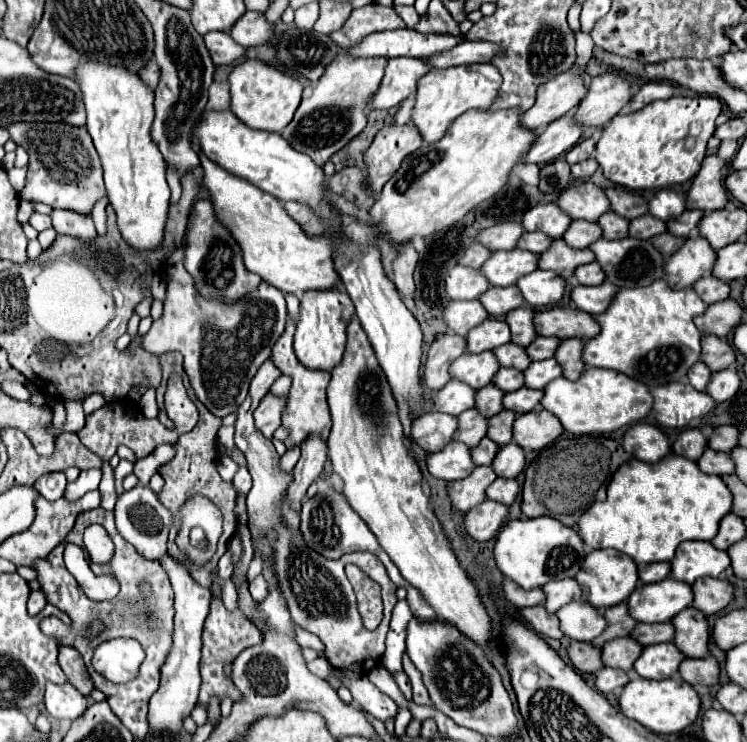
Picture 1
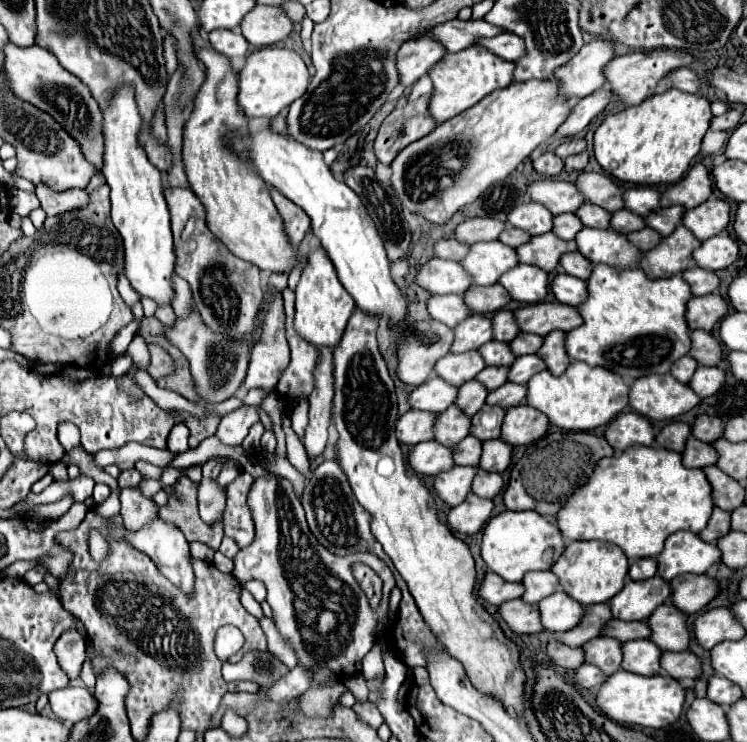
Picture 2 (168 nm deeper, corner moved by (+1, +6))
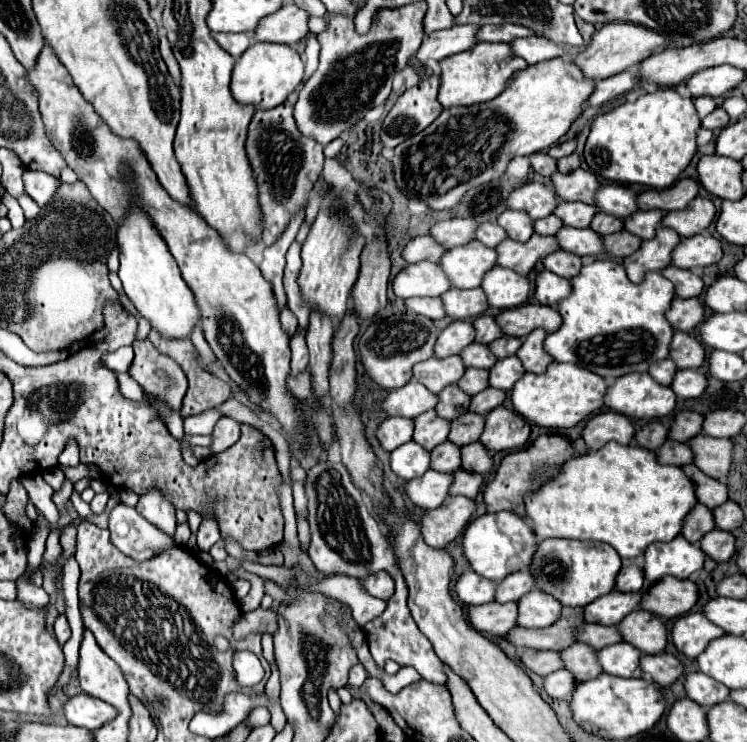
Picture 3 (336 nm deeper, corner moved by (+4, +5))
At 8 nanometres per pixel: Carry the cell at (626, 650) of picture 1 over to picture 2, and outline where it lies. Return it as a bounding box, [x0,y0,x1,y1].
[583,637,621,675]

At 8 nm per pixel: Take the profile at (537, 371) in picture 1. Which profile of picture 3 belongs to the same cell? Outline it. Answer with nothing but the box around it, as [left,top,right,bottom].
[490,356,524,392]

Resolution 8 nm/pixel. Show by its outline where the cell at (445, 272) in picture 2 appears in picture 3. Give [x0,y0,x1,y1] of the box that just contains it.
[392,262,452,298]

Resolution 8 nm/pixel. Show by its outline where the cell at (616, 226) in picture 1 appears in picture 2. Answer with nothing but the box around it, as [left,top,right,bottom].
[575,203,609,229]

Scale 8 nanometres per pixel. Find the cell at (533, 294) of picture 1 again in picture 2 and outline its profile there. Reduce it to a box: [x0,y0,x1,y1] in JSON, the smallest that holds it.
[499,263,549,303]

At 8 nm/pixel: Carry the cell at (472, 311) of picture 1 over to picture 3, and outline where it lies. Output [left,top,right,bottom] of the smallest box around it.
[406,298,446,320]

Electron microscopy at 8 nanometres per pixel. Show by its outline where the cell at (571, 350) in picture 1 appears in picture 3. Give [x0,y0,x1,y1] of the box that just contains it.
[516,328,554,374]

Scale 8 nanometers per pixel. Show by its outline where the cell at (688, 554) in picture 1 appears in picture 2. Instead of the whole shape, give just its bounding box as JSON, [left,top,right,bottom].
[655,531,721,581]

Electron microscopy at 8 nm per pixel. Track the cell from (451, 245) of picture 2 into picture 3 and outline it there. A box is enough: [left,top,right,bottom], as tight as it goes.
[402,236,444,262]

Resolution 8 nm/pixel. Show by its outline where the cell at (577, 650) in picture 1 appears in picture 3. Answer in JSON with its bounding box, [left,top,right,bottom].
[520,650,564,676]

